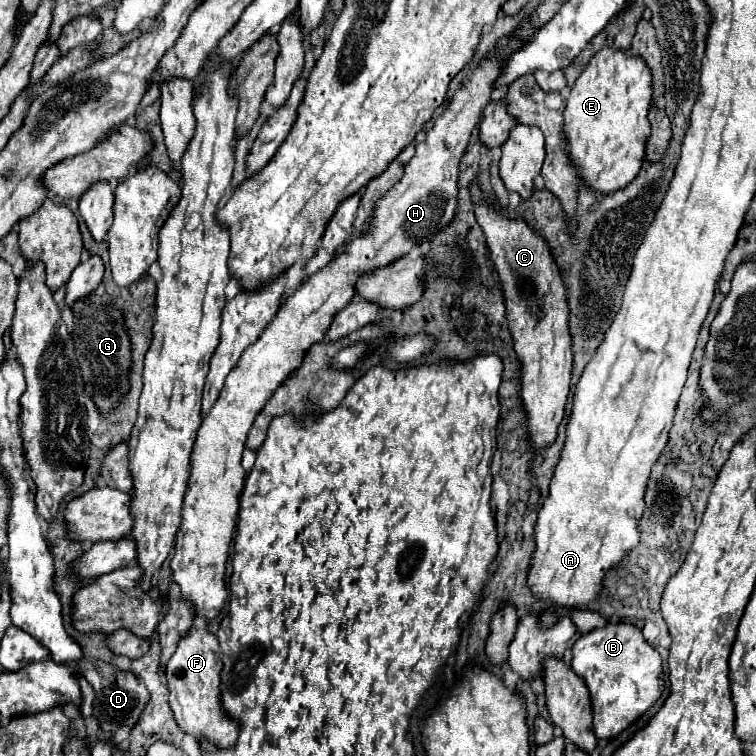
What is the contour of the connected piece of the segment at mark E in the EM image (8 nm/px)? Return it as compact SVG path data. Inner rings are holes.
M612 46L596 52L574 82L564 110L568 154L594 190L602 194L614 192L638 174L650 138L648 110L652 100L652 72L644 58Z

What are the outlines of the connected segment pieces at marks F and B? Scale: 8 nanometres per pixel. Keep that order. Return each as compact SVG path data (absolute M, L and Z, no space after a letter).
M192 628L188 634L178 642L176 652L166 664L166 678L170 690L170 708L178 726L192 734L198 742L210 742L218 748L232 748L238 742L240 724L232 718L222 706L222 692L220 692L220 674L222 674L222 652L218 640L208 630Z
M606 624L576 640L572 646L572 670L586 682L594 712L594 734L614 738L652 708L662 694L660 654L644 640L634 624Z

